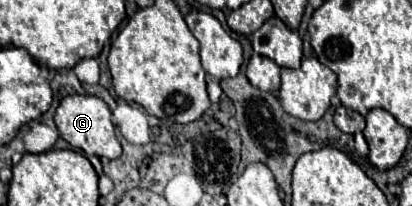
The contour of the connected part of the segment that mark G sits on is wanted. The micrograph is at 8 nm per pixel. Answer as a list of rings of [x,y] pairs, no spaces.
[[[69,95],[65,97],[55,113],[55,125],[59,129],[59,135],[71,145],[73,149],[79,149],[85,155],[97,155],[107,159],[119,159],[121,157],[121,145],[115,137],[115,125],[111,123],[111,111],[107,103],[93,95]]]

